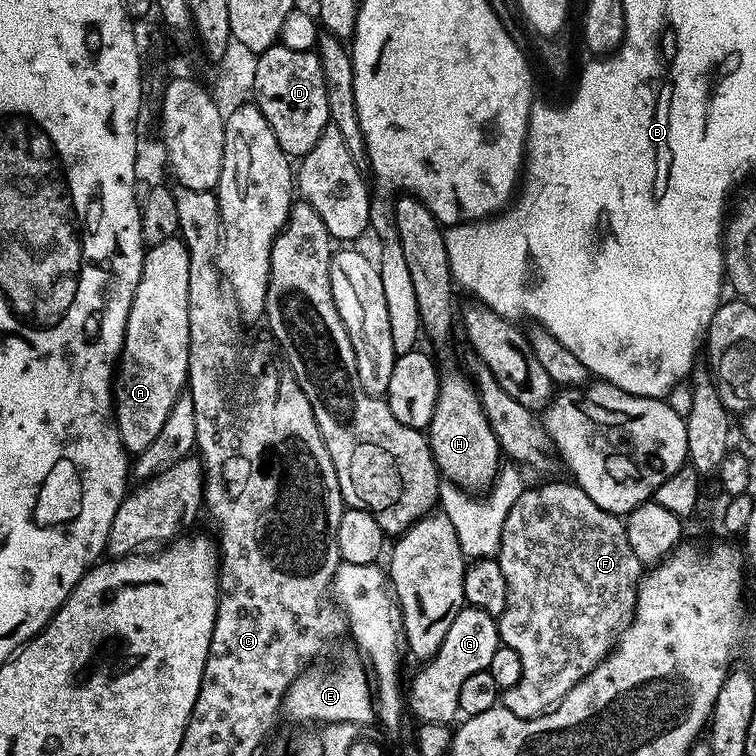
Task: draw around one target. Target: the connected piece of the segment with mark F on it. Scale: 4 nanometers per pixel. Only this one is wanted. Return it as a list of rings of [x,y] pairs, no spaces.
[[[544,482],[541,488],[525,487],[524,493],[518,498],[518,502],[514,502],[514,506],[510,506],[510,514],[506,516],[506,522],[502,526],[502,538],[498,553],[508,591],[506,610],[498,617],[500,639],[504,646],[510,647],[518,654],[522,662],[521,680],[514,687],[502,692],[502,707],[523,720],[540,716],[548,709],[556,707],[560,703],[560,699],[570,689],[578,682],[582,682],[582,678],[586,678],[586,674],[590,674],[590,670],[594,670],[594,666],[598,666],[608,657],[620,633],[632,620],[642,579],[642,566],[638,562],[638,558],[634,558],[634,550],[630,550],[630,542],[626,538],[626,530],[624,529],[624,520],[612,512],[602,510],[602,506],[595,504],[575,482],[567,482],[568,484],[552,483],[556,482]]]

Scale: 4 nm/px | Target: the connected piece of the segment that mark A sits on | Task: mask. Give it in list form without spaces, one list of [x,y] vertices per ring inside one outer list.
[[[177,238],[158,242],[145,251],[142,274],[138,278],[138,290],[134,290],[134,302],[130,306],[130,318],[126,318],[126,334],[120,358],[114,373],[112,398],[116,413],[116,425],[124,448],[129,454],[139,454],[158,438],[166,416],[174,402],[185,391],[190,362],[189,323],[189,269],[190,258],[183,240]]]

